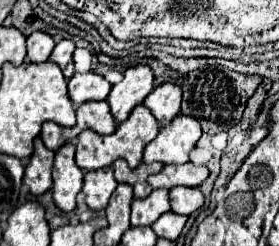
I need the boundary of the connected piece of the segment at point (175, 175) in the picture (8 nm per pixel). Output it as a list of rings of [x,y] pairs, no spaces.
[[[191,162],[183,166],[165,166],[159,174],[153,174],[147,182],[151,188],[165,188],[171,190],[175,186],[187,186],[187,188],[197,188],[201,186],[209,176],[207,166],[195,166]]]

